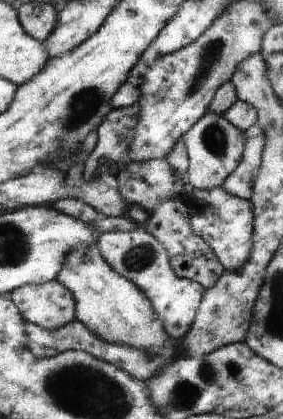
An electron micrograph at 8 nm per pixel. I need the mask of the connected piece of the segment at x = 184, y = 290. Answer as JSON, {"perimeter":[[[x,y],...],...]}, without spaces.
{"perimeter":[[[138,224],[138,228],[132,232],[101,234],[98,246],[107,262],[148,296],[158,311],[159,320],[166,323],[171,338],[183,340],[196,323],[207,289],[200,282],[182,279],[176,273],[167,247],[153,233],[146,230],[143,224]]]}

